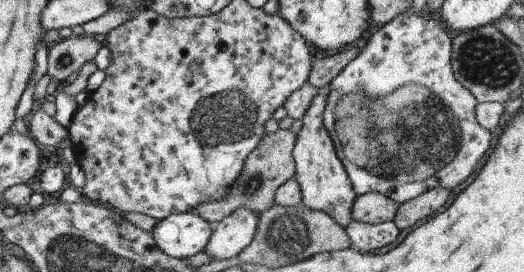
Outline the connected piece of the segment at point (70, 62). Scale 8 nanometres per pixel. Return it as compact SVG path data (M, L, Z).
M89 35L74 36L56 42L48 50L48 75L64 82L89 61L93 61L102 46Z

